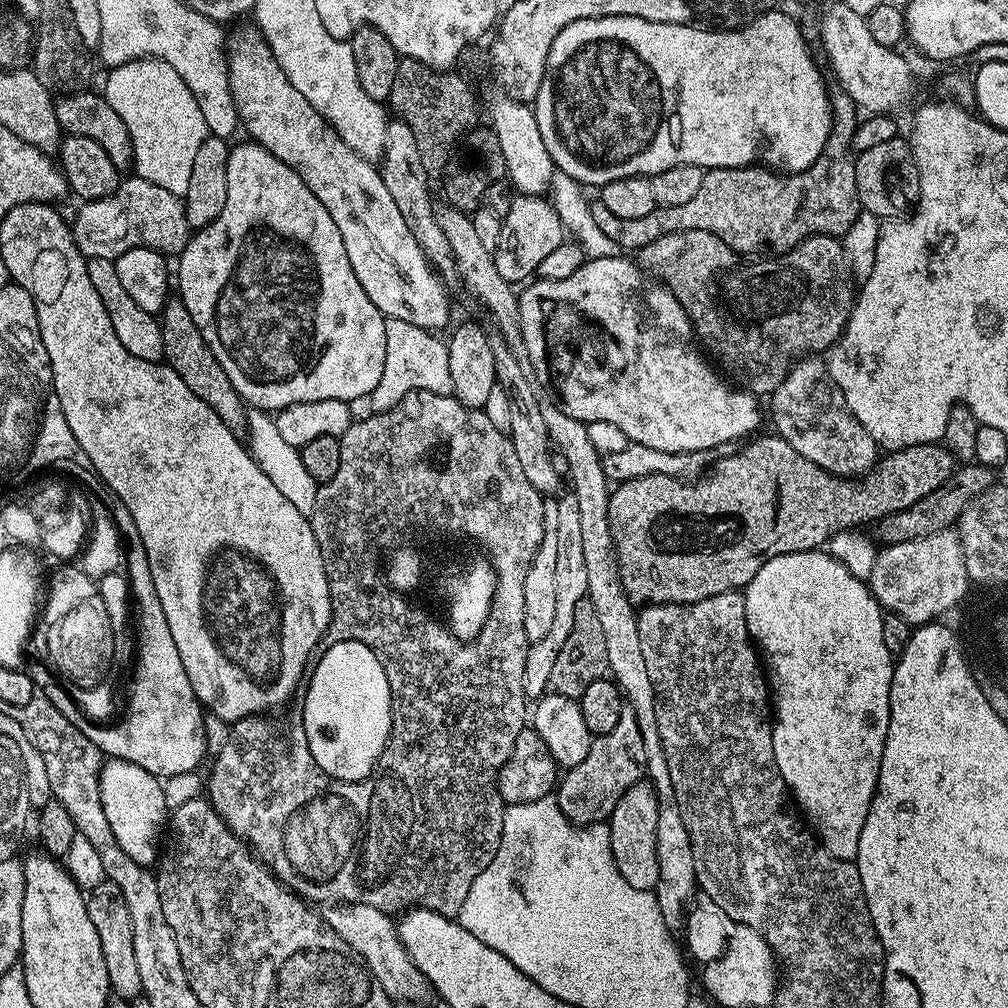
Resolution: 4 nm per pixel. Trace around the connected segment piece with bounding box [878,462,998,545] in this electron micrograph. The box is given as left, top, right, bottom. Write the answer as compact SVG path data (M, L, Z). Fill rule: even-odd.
M968 462L957 467L952 477L938 490L934 490L934 494L926 494L926 498L914 502L914 506L906 510L898 510L878 521L883 543L890 545L898 542L914 542L930 534L949 531L959 521L962 510L966 510L970 502L977 500L983 492L990 490L992 485L997 483L998 476L995 474L997 473L991 467L977 462Z

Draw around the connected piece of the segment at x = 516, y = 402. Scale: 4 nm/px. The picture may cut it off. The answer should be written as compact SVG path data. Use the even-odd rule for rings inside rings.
M499 334L490 335L490 350L494 350L496 383L499 388L506 390L506 398L510 398L510 430L507 433L508 439L514 444L515 453L518 454L519 464L523 467L527 481L534 486L536 491L548 498L555 497L561 491L559 488L562 474L554 470L554 458L552 457L554 449L548 438L546 421L542 418L541 397L536 397L536 392L532 389L533 381L521 357L508 349L508 344ZM520 360L522 365L520 365Z

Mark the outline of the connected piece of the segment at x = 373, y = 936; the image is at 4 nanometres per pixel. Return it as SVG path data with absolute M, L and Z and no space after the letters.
M337 904L323 913L324 923L329 924L351 946L353 952L363 960L377 984L382 986L384 993L393 1001L424 1000L430 996L428 979L414 966L410 954L402 946L397 927L390 921L389 913L365 904Z

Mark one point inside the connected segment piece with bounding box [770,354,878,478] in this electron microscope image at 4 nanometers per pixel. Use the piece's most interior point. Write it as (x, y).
(804, 412)

